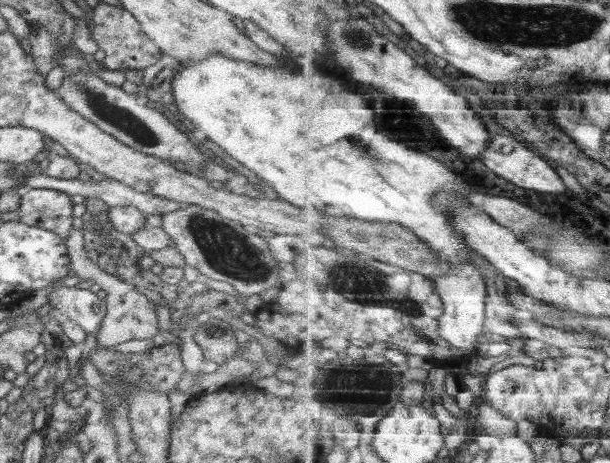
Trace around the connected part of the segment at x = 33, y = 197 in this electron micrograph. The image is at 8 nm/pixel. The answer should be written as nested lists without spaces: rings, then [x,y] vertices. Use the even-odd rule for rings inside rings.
[[[24,189],[18,216],[24,225],[51,231],[66,241],[73,228],[73,205],[70,195],[62,191]]]

